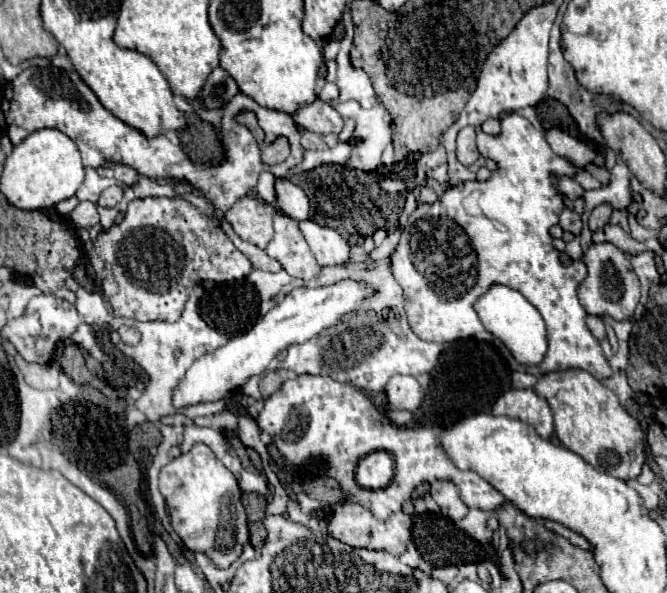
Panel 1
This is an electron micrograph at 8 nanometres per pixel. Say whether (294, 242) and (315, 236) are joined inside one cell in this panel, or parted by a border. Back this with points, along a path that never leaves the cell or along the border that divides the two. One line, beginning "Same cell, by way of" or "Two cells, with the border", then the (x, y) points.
Two cells, with the border (299, 221), (300, 232), (304, 235), (316, 260), (323, 267)

